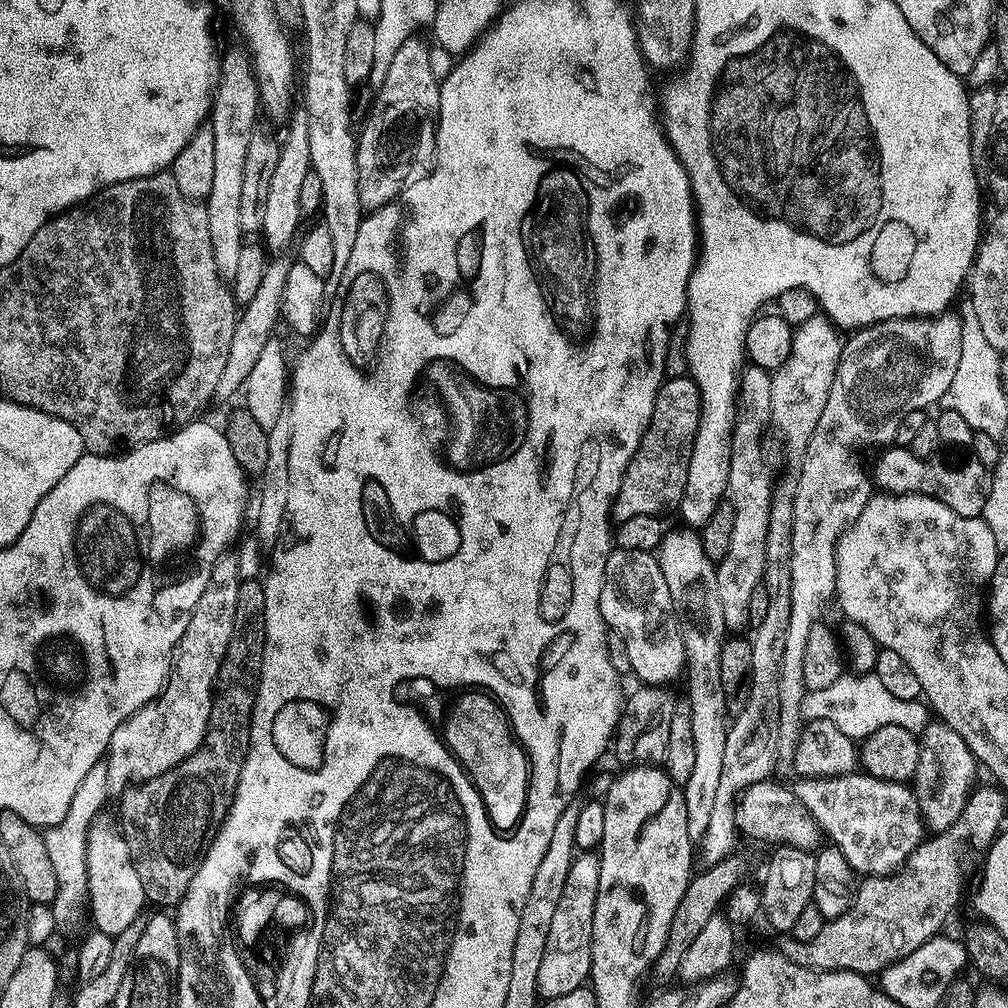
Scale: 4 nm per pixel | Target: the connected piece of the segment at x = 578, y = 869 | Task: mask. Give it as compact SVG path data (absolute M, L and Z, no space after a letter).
M595 853L577 855L573 859L550 922L546 947L542 952L541 967L538 969L538 986L541 990L581 988L589 979L592 969L594 906L597 904L599 877L600 861Z

